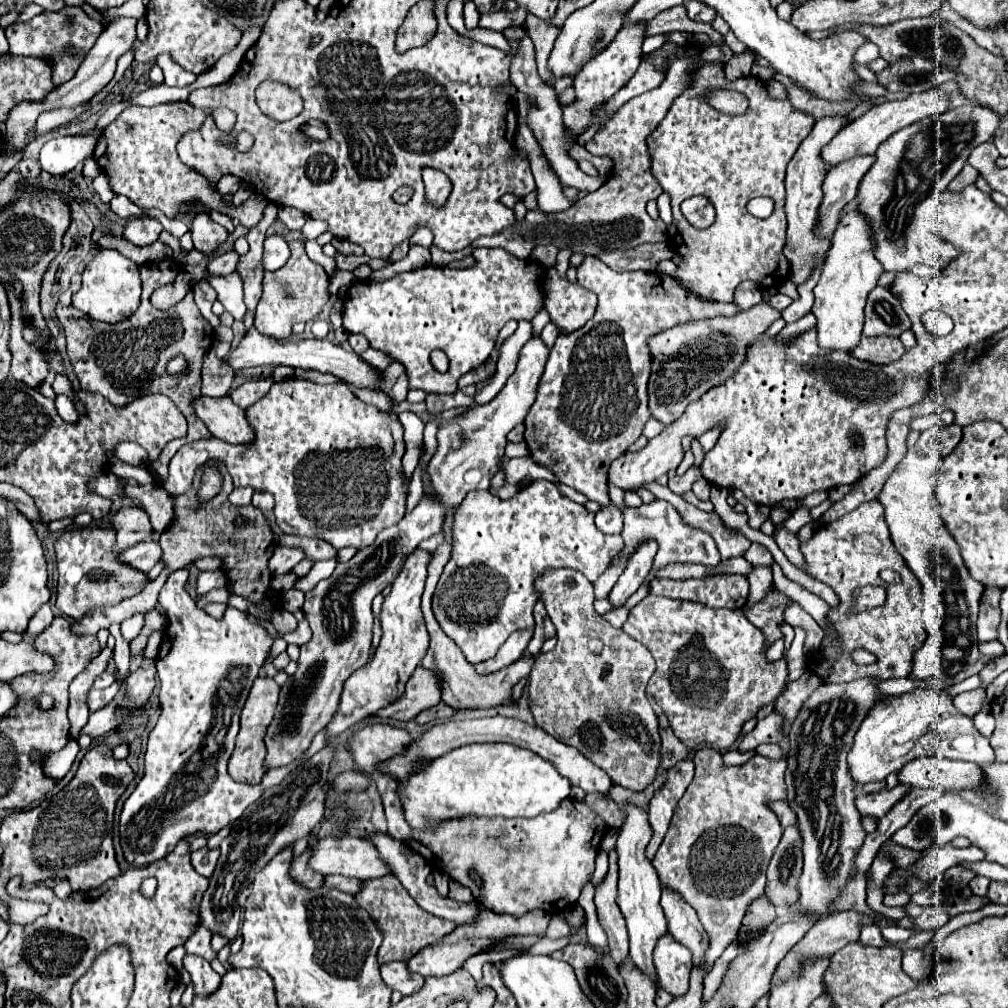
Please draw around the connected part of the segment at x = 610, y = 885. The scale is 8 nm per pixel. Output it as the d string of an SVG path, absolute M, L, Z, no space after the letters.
M614 850L609 852L608 874L596 888L594 904L598 912L598 922L608 934L612 960L620 964L628 956L628 932L622 920L622 912L618 908L616 896L618 896L618 866L616 866L616 851Z

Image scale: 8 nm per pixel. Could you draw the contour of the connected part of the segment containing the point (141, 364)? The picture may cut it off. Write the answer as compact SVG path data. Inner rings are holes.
M162 260L154 264L140 264L138 272L142 278L142 300L134 316L128 316L126 320L120 320L118 324L98 324L86 320L82 312L78 312L74 306L64 306L56 304L56 316L64 328L66 342L68 342L68 356L72 362L72 368L80 380L82 390L88 392L98 392L106 396L114 406L124 406L132 402L136 396L160 392L166 394L178 410L186 416L188 420L188 434L184 440L172 440L166 444L158 460L152 464L152 470L158 474L158 482L162 482L168 476L168 462L176 454L176 450L188 442L210 438L212 434L204 426L204 422L194 414L190 402L200 396L200 368L202 368L202 358L210 350L214 342L214 328L210 322L200 314L192 290L174 304L168 312L162 312L150 304L150 294L158 286L174 284L178 272L182 266L172 260ZM184 354L186 360L190 362L190 370L184 374L170 376L166 374L166 362L176 356Z

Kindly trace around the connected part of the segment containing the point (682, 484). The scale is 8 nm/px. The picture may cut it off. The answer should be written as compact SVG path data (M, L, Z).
M694 464L684 476L674 476L674 478L670 478L668 486L670 486L672 492L676 492L676 494L684 494L684 492L690 490L690 486L692 486L698 478L704 478L704 476L702 476L702 468L700 468L698 464Z

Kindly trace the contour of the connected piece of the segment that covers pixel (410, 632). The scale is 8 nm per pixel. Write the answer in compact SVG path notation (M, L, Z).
M416 548L408 556L406 562L398 574L398 578L392 584L390 594L384 598L380 620L382 620L382 640L380 646L376 648L374 658L366 664L366 668L358 668L346 682L344 682L344 692L340 700L340 708L334 714L334 720L326 726L328 736L336 736L362 718L376 714L380 708L386 704L392 704L402 696L404 686L419 666L420 660L426 654L428 648L428 632L426 624L420 612L420 598L422 598L422 588L426 584L426 568L430 564L430 552Z

